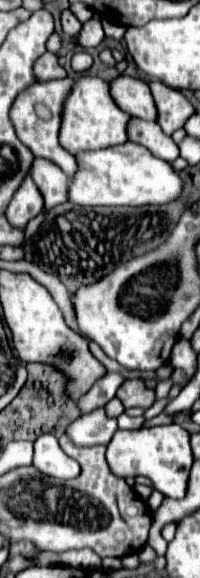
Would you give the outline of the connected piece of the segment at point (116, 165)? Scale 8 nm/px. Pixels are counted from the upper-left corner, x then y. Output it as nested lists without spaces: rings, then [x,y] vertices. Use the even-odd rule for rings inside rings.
[[[126,142],[126,146],[114,146],[110,150],[78,154],[76,162],[78,162],[78,176],[74,176],[70,182],[68,198],[78,206],[148,206],[148,204],[162,206],[178,200],[184,190],[184,182],[170,162],[162,162],[150,150],[134,142]]]

